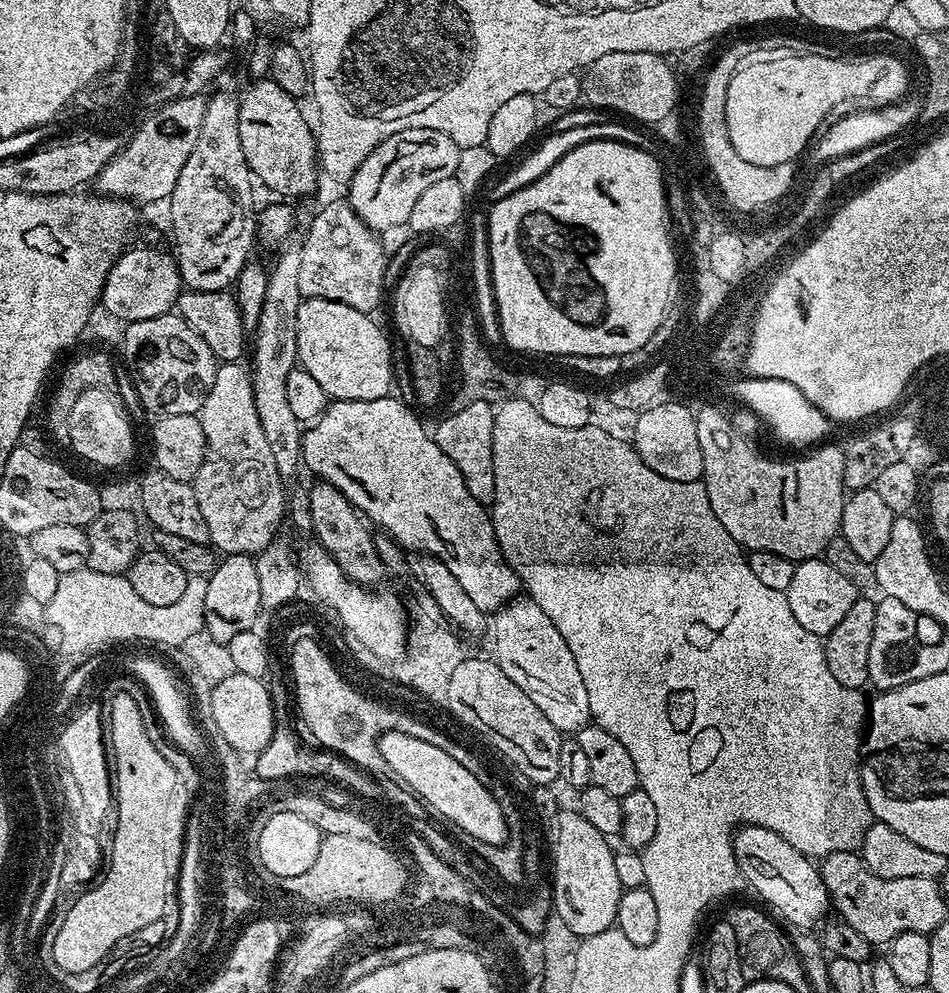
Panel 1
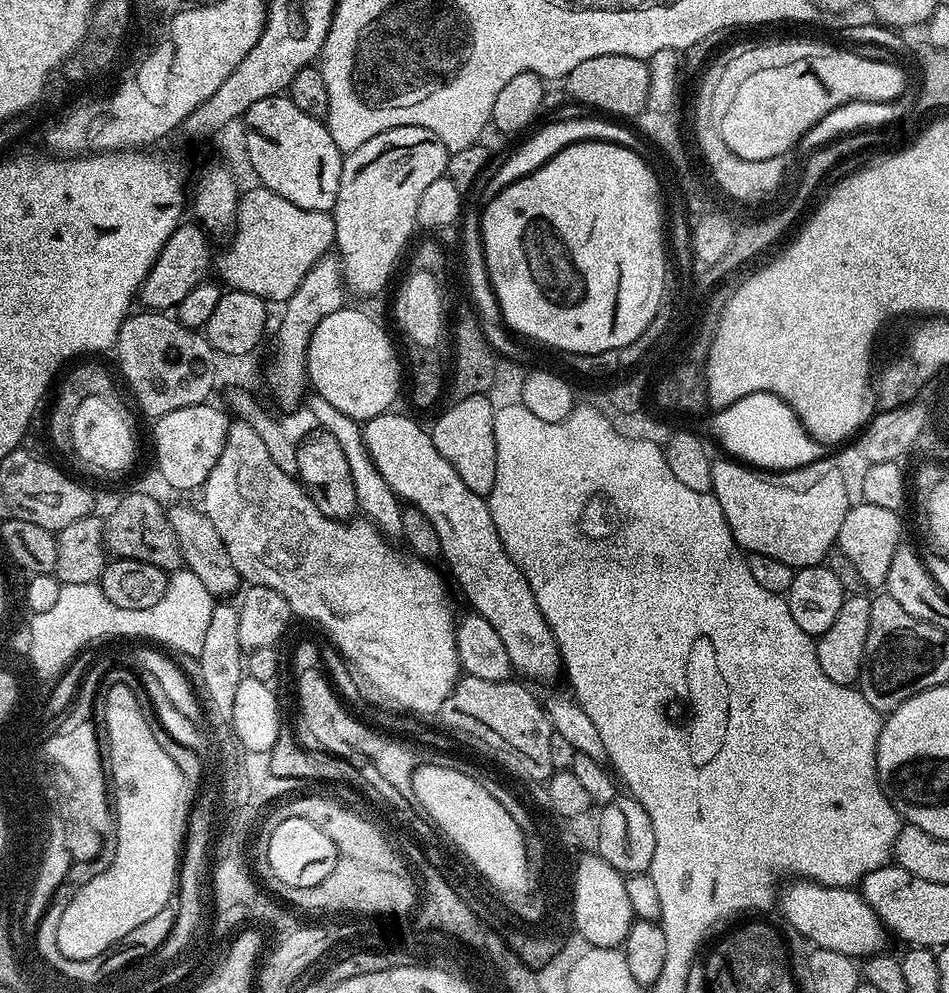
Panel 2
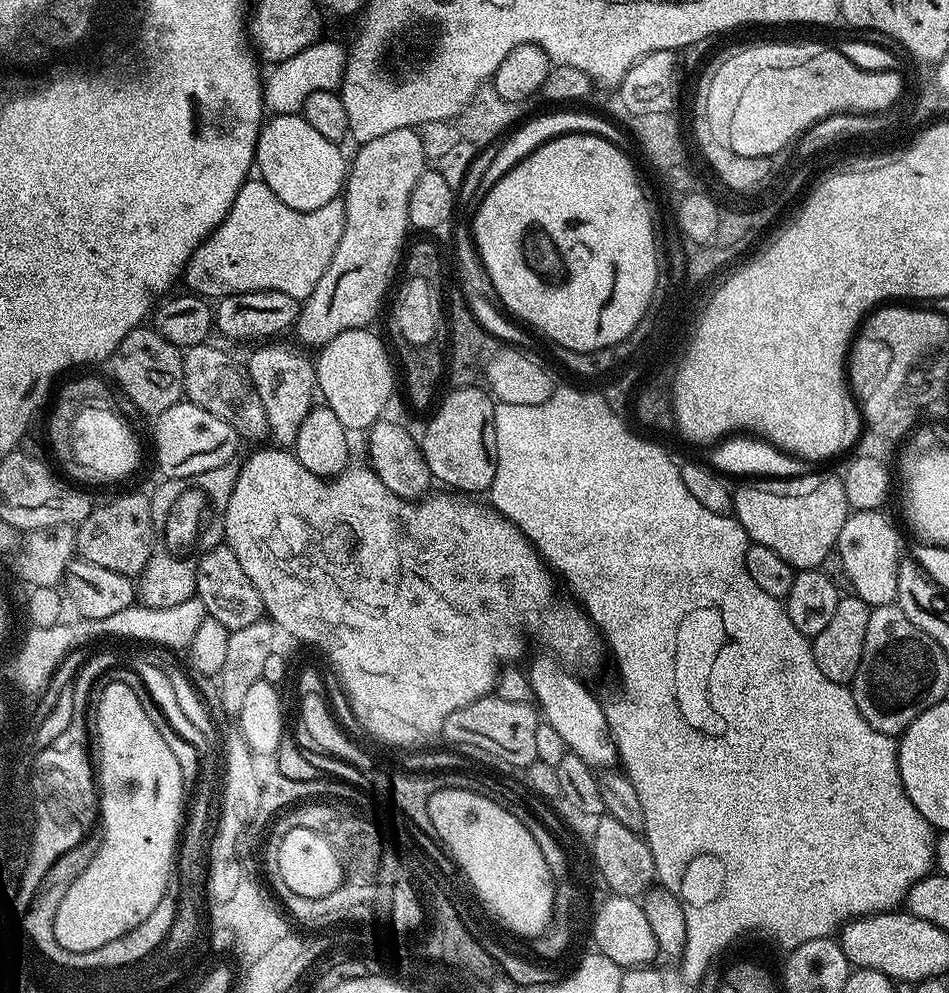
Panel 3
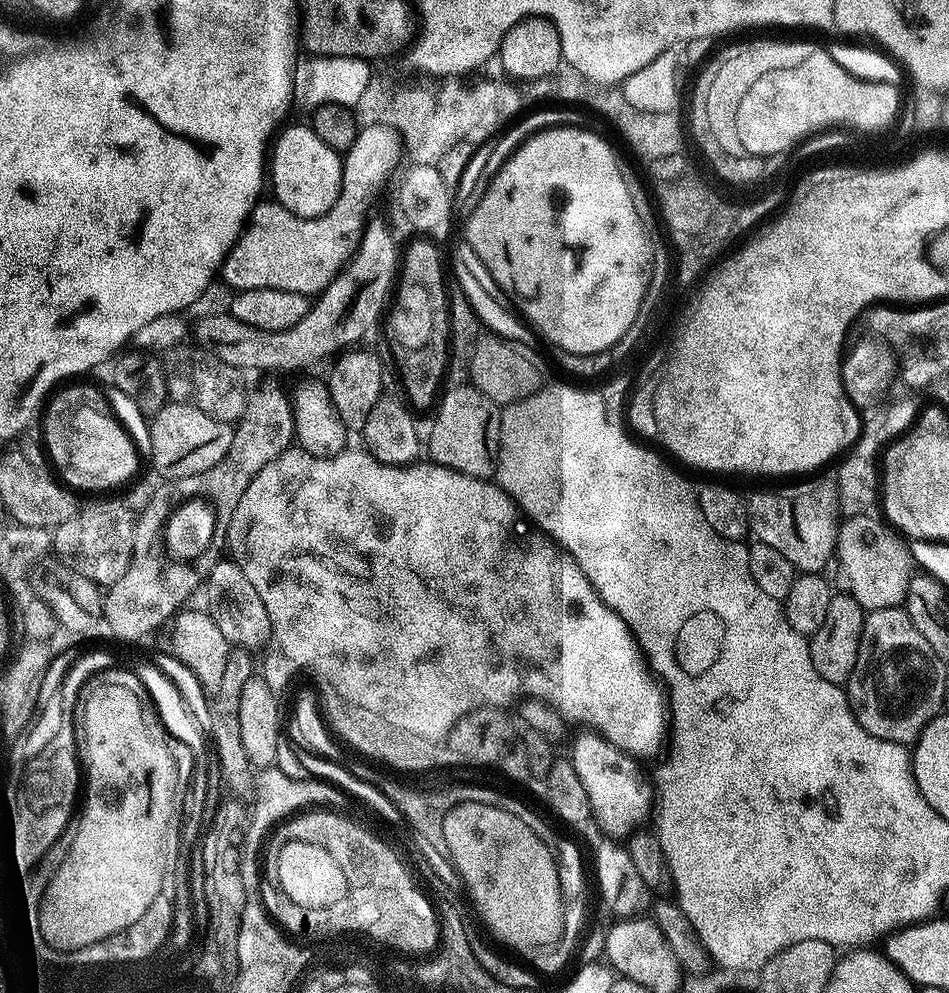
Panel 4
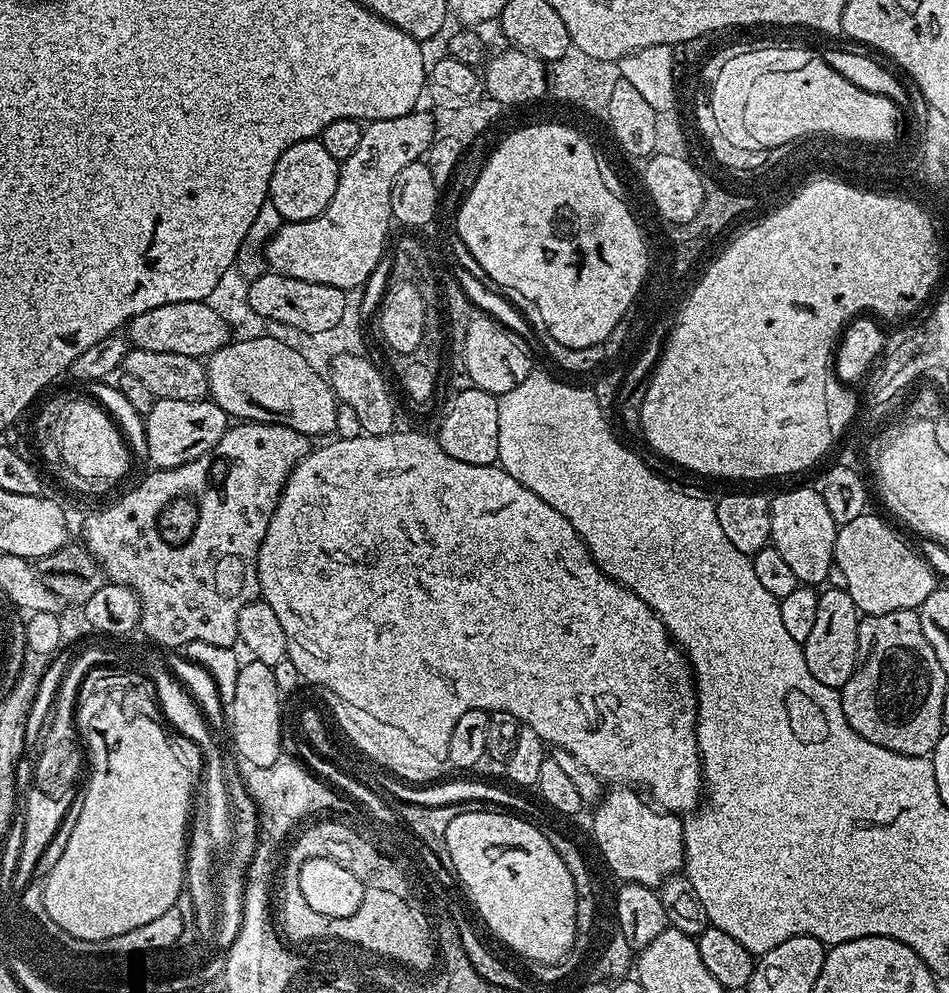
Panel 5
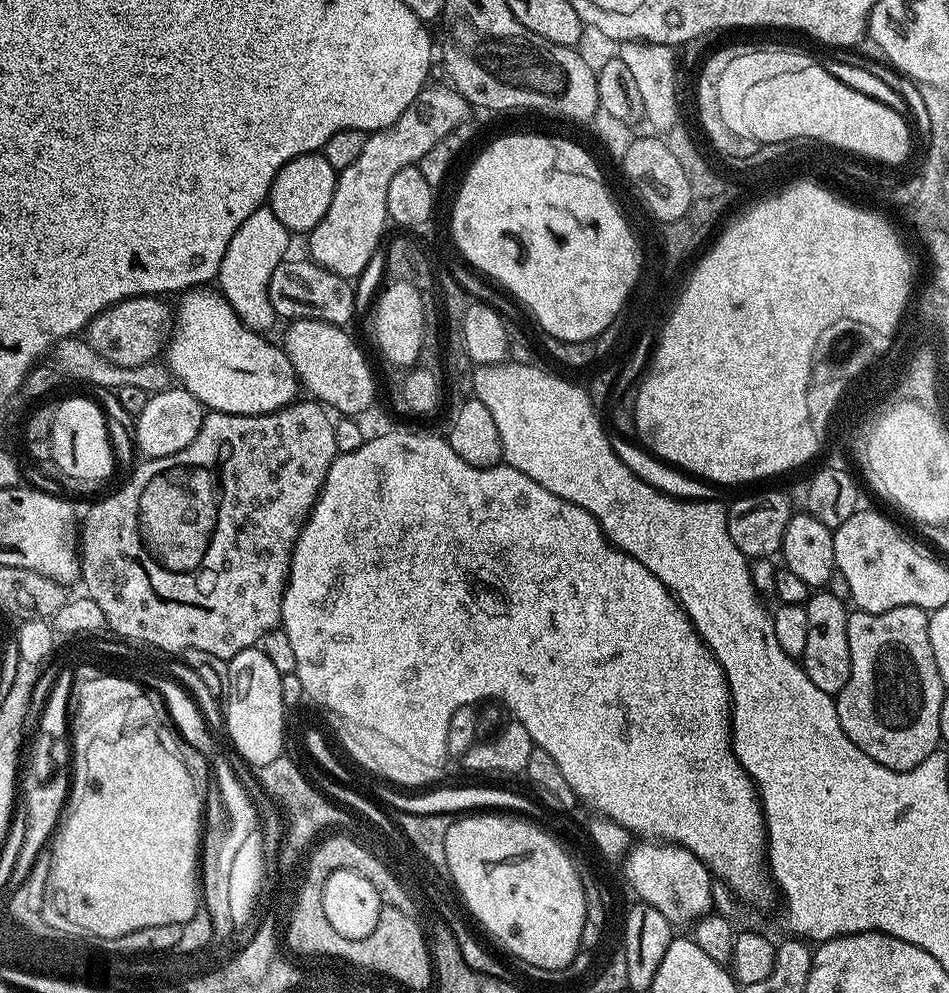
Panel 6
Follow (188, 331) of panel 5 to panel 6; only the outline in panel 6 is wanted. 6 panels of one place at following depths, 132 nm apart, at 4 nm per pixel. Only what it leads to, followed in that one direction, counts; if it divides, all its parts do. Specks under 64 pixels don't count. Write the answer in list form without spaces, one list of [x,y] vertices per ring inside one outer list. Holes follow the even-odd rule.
[[[131,296],[128,300],[118,302],[106,310],[102,310],[86,329],[86,339],[90,347],[97,351],[102,358],[109,359],[118,366],[136,367],[144,363],[150,363],[157,359],[160,352],[165,351],[168,338],[172,334],[174,323],[174,308],[171,303],[167,304],[167,299],[158,296]]]

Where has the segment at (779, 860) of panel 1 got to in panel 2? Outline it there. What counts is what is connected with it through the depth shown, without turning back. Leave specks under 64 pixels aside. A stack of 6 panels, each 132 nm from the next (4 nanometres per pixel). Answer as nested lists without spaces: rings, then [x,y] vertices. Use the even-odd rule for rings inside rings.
[[[796,878],[788,889],[783,889],[778,900],[778,908],[784,911],[788,924],[796,932],[801,932],[817,948],[834,950],[853,958],[875,956],[885,951],[884,924],[874,914],[872,907],[864,901],[859,891],[852,888],[831,888],[825,884],[815,884],[813,880]]]

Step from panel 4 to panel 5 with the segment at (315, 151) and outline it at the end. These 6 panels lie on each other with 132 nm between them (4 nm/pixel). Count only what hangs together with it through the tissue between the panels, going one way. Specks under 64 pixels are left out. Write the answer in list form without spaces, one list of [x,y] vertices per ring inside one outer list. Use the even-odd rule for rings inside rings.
[[[320,139],[303,140],[290,146],[290,150],[278,158],[274,174],[268,183],[268,200],[285,221],[309,220],[328,209],[339,177],[340,164],[330,158],[330,153],[326,151],[326,146],[322,146]]]

